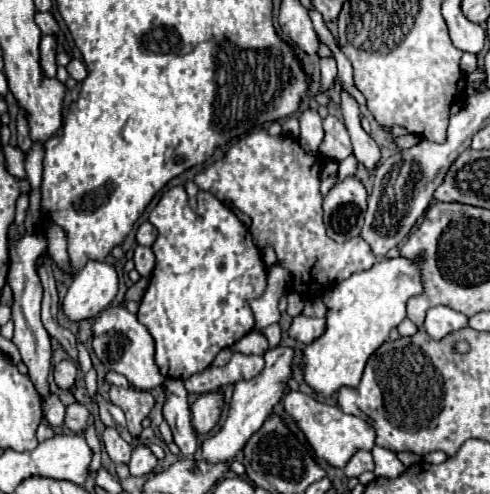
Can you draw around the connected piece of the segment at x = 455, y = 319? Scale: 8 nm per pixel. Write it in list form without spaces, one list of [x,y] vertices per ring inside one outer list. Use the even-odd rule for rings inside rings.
[[[434,306],[426,312],[424,330],[434,338],[442,340],[442,336],[448,336],[450,332],[468,326],[468,318],[462,312],[454,312],[446,306]]]

